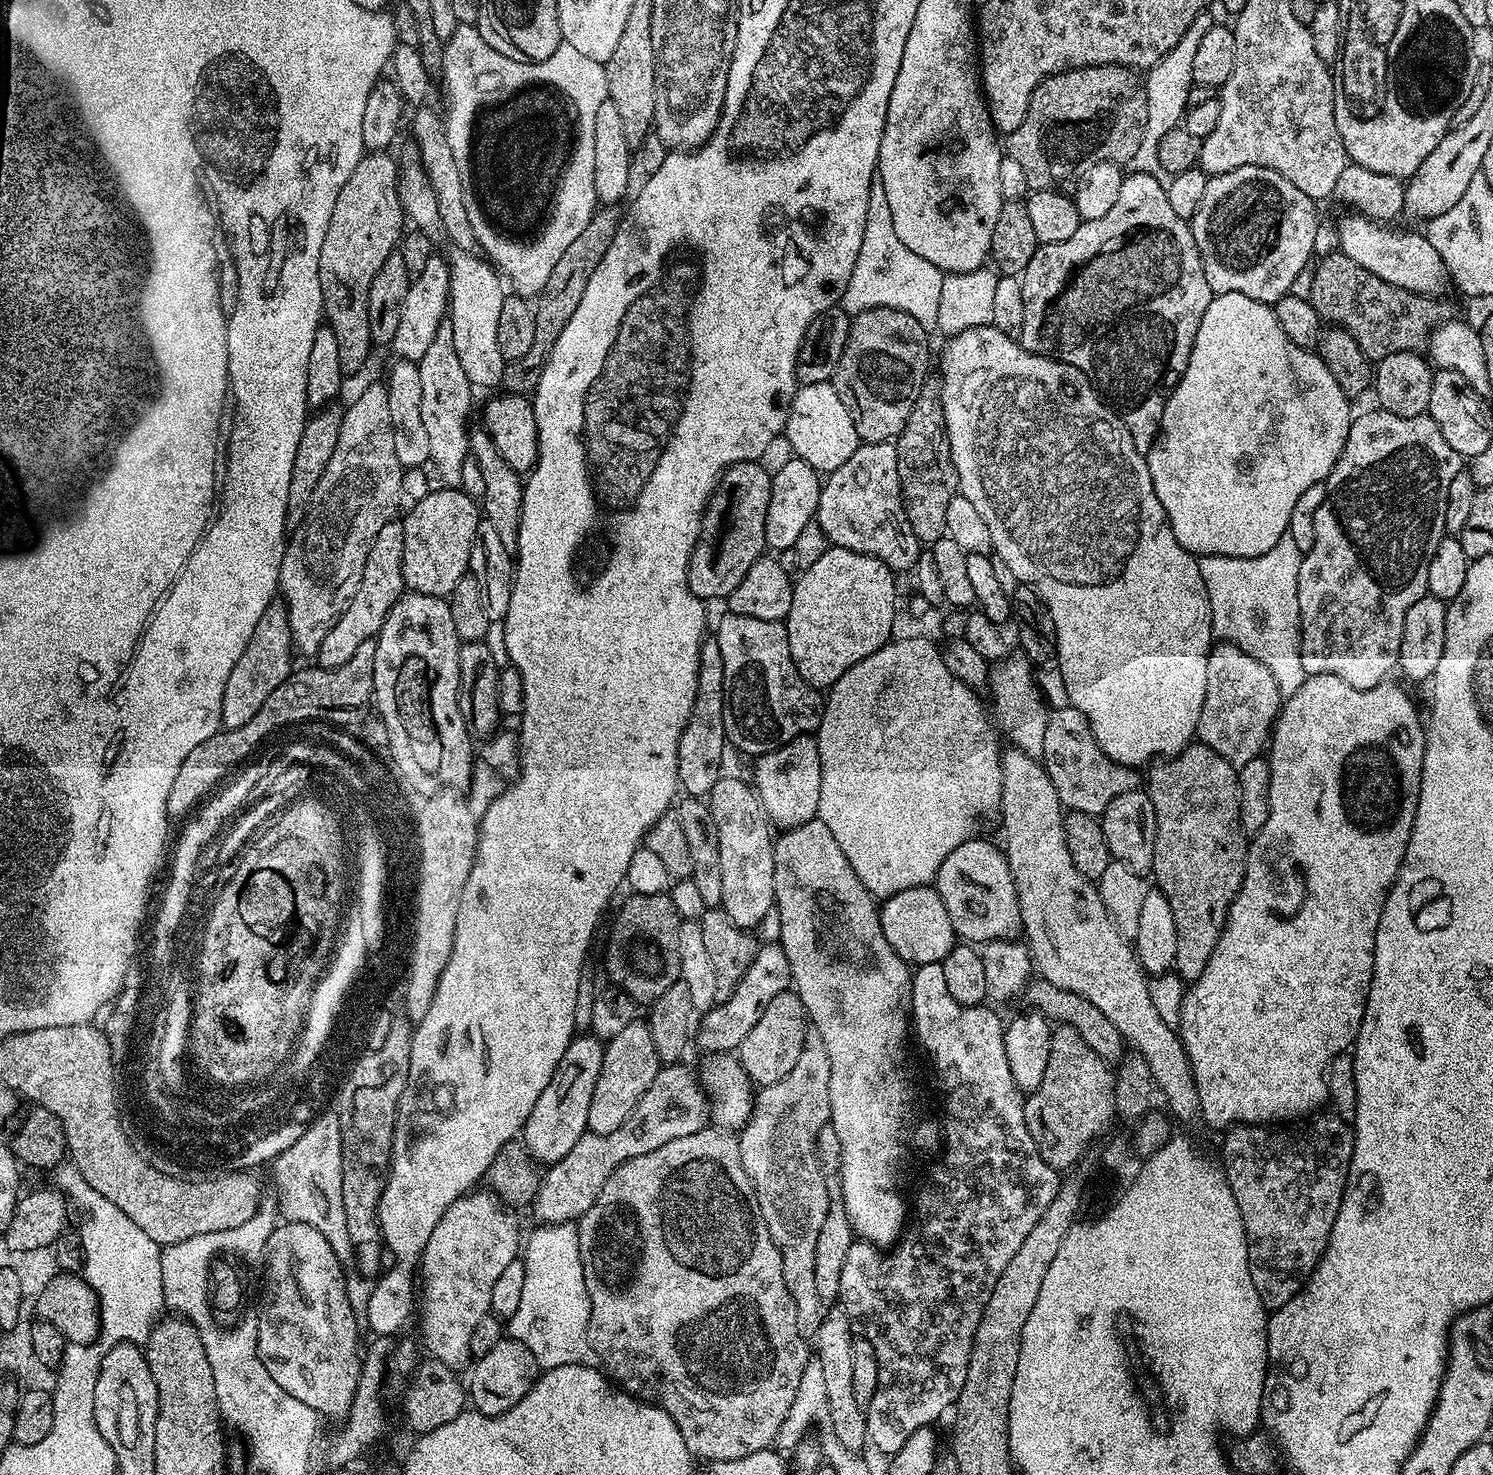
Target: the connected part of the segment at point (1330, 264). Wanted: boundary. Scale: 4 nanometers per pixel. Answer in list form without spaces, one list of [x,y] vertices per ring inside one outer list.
[[[1339,250],[1321,258],[1312,276],[1312,289],[1306,296],[1321,321],[1347,330],[1369,362],[1378,362],[1390,354],[1423,349],[1432,331],[1449,315],[1443,299],[1390,286],[1390,282],[1382,282],[1382,278],[1370,274],[1370,270],[1362,270],[1354,258],[1346,258]]]

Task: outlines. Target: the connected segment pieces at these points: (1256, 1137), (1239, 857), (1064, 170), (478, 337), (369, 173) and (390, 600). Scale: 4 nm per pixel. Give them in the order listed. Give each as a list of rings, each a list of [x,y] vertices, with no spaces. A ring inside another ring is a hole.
[[[1320,1115],[1291,1126],[1233,1126],[1223,1133],[1222,1171],[1242,1214],[1254,1286],[1269,1310],[1286,1306],[1311,1280],[1346,1190],[1356,1133],[1342,1117]]]
[[[1193,742],[1175,758],[1157,759],[1147,772],[1146,791],[1150,802],[1154,802],[1156,819],[1151,875],[1156,876],[1155,887],[1166,894],[1166,902],[1170,902],[1170,911],[1174,914],[1174,926],[1178,929],[1178,954],[1174,971],[1181,980],[1191,982],[1206,970],[1206,964],[1214,954],[1214,946],[1218,946],[1230,906],[1240,893],[1242,878],[1246,874],[1250,840],[1244,835],[1240,821],[1237,769],[1226,762],[1222,754],[1210,750],[1210,746]]]
[[[1103,64],[1089,68],[1070,68],[1047,76],[1036,87],[1018,130],[1007,133],[1006,154],[1022,165],[1032,192],[1068,190],[1090,166],[1098,162],[1114,162],[1124,166],[1138,154],[1138,142],[1146,126],[1146,90],[1144,81],[1133,69],[1120,64]]]
[[[451,247],[448,252],[446,259],[451,286],[448,323],[454,337],[458,362],[475,389],[498,388],[504,381],[505,366],[508,363],[498,348],[499,315],[502,314],[502,302],[506,295],[503,277],[489,261],[473,251]]]
[[[368,152],[354,166],[354,174],[346,178],[346,186],[338,194],[338,202],[334,202],[334,214],[330,218],[330,226],[326,230],[326,242],[322,242],[322,258],[320,259],[320,281],[322,282],[322,298],[324,299],[324,316],[327,327],[334,330],[338,337],[338,358],[342,362],[345,373],[356,372],[368,360],[374,351],[370,334],[370,318],[368,317],[368,299],[370,298],[370,282],[378,270],[382,270],[382,262],[397,251],[400,235],[406,228],[404,207],[400,201],[400,169],[392,154],[388,152]]]
[[[399,519],[386,522],[374,538],[374,546],[370,546],[370,554],[366,554],[364,576],[360,579],[360,588],[354,594],[350,606],[334,622],[330,634],[322,638],[322,646],[314,657],[321,668],[337,668],[350,662],[350,657],[362,646],[362,642],[375,640],[380,635],[386,618],[392,613],[392,607],[405,595],[404,575],[402,574],[402,546],[404,545],[404,526]]]

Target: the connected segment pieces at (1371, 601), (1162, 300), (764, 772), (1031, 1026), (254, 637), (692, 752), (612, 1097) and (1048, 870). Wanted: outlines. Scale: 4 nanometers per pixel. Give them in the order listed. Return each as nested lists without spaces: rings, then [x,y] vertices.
[[[1383,410],[1364,412],[1355,417],[1348,431],[1346,446],[1338,458],[1332,473],[1328,475],[1326,487],[1328,493],[1318,506],[1318,514],[1314,514],[1314,546],[1300,561],[1298,570],[1298,610],[1300,611],[1300,657],[1305,673],[1309,676],[1318,674],[1334,674],[1342,678],[1350,686],[1358,690],[1370,690],[1374,686],[1385,683],[1391,672],[1397,671],[1400,663],[1400,647],[1402,646],[1402,626],[1406,618],[1406,610],[1418,602],[1428,591],[1426,570],[1430,570],[1430,558],[1434,558],[1434,550],[1438,550],[1438,542],[1446,534],[1446,494],[1450,490],[1450,482],[1462,471],[1462,458],[1454,450],[1450,450],[1450,442],[1442,438],[1442,430],[1433,422],[1432,417],[1425,414],[1414,418],[1402,418],[1398,414],[1390,414]]]
[[[1133,171],[1125,175],[1122,191],[1118,193],[1118,202],[1114,202],[1114,206],[1110,206],[1110,210],[1102,214],[1102,218],[1083,221],[1078,230],[1074,230],[1074,235],[1066,238],[1066,242],[1039,245],[1034,258],[1030,258],[1030,266],[1026,266],[1019,279],[1023,299],[1022,330],[1018,337],[1021,346],[1028,352],[1048,356],[1051,360],[1059,360],[1061,364],[1069,364],[1082,370],[1082,374],[1088,376],[1120,417],[1130,438],[1134,438],[1134,446],[1139,452],[1147,454],[1152,448],[1152,443],[1160,435],[1162,410],[1168,401],[1169,391],[1182,378],[1186,362],[1190,362],[1190,350],[1194,346],[1194,334],[1198,334],[1198,322],[1202,314],[1206,314],[1206,306],[1210,306],[1214,295],[1212,287],[1206,282],[1202,258],[1198,254],[1198,246],[1194,242],[1189,221],[1174,214],[1166,189],[1158,186],[1158,182],[1154,182],[1154,178],[1145,172]]]
[[[811,735],[796,736],[790,743],[757,757],[754,764],[752,782],[769,821],[780,830],[807,827],[817,817],[821,797],[821,755],[815,739]]]
[[[943,963],[921,964],[915,969],[912,977],[912,1011],[910,1013],[910,1028],[914,1033],[914,1040],[924,1047],[926,1055],[932,1059],[932,1068],[944,1087],[944,1124],[942,1123],[942,1149],[944,1148],[944,1164],[936,1164],[928,1176],[928,1185],[916,1196],[916,1209],[911,1209],[910,1223],[903,1233],[902,1239],[891,1249],[881,1250],[877,1245],[866,1240],[857,1239],[846,1253],[846,1263],[842,1265],[842,1286],[840,1287],[839,1307],[843,1308],[852,1324],[858,1329],[859,1335],[874,1346],[874,1354],[878,1358],[878,1390],[874,1390],[874,1398],[868,1404],[866,1413],[868,1420],[867,1443],[880,1452],[891,1454],[902,1450],[906,1438],[914,1434],[914,1430],[922,1430],[935,1425],[936,1419],[944,1411],[951,1409],[962,1394],[962,1386],[966,1386],[966,1366],[970,1362],[974,1334],[978,1330],[978,1322],[984,1313],[986,1302],[990,1302],[990,1294],[994,1290],[994,1282],[1002,1278],[1002,1270],[1010,1263],[1010,1258],[1018,1254],[1018,1246],[1026,1242],[1026,1234],[1038,1226],[1038,1218],[1046,1214],[1046,1206],[1054,1202],[1054,1194],[1058,1194],[1061,1177],[1057,1169],[1050,1167],[1038,1154],[1034,1138],[1028,1129],[1024,1117],[1025,1094],[1031,1094],[1042,1086],[1042,1078],[1046,1074],[1046,1062],[1050,1062],[1050,1038],[1054,1028],[1048,1017],[1039,1010],[1027,1010],[1021,1016],[1016,1016],[1008,1024],[1004,1032],[1004,1024],[994,1009],[984,1004],[966,1006],[950,994],[946,987],[946,970]]]
[[[277,598],[270,606],[266,606],[262,618],[258,618],[258,626],[254,626],[254,634],[250,634],[250,642],[246,642],[246,650],[242,650],[242,658],[230,672],[230,678],[226,680],[226,690],[222,698],[221,725],[225,729],[241,728],[262,710],[266,698],[286,682],[286,678],[292,675],[294,665],[294,645],[290,634],[290,620],[288,607],[283,599]]]
[[[714,638],[705,639],[700,645],[700,669],[698,670],[698,690],[694,698],[694,706],[690,710],[690,718],[682,730],[682,738],[678,742],[678,778],[680,788],[689,797],[704,798],[714,790],[722,775],[720,767],[724,764],[724,671],[722,670],[722,650],[718,650],[718,642]]]
[[[635,1018],[626,1030],[607,1040],[604,1044],[602,1070],[598,1074],[598,1086],[594,1086],[594,1098],[590,1098],[588,1131],[610,1134],[610,1130],[618,1130],[618,1126],[622,1126],[636,1109],[642,1094],[650,1090],[661,1067],[658,1050],[654,1048],[654,1034],[643,1019]]]
[[[1015,746],[1003,749],[1000,765],[1002,798],[998,821],[1000,820],[1000,832],[1004,835],[1002,851],[1010,866],[1014,886],[1018,890],[1022,936],[1031,953],[1039,979],[1062,990],[1082,994],[1086,1002],[1094,1002],[1094,1006],[1098,1006],[1098,1010],[1102,1010],[1102,1014],[1106,1014],[1106,1018],[1110,1018],[1110,1022],[1118,1026],[1118,1034],[1122,1034],[1125,1045],[1132,1047],[1133,1044],[1136,1047],[1133,1048],[1135,1055],[1146,1058],[1146,1066],[1150,1066],[1150,1074],[1154,1074],[1157,1089],[1162,1096],[1164,1092],[1165,1098],[1168,1099],[1167,1111],[1184,1124],[1199,1121],[1200,1103],[1184,1043],[1173,1025],[1162,1022],[1162,1014],[1158,1014],[1158,1006],[1154,1006],[1154,998],[1148,989],[1149,977],[1140,966],[1136,949],[1130,943],[1129,937],[1123,936],[1117,930],[1116,923],[1110,918],[1102,902],[1099,887],[1093,881],[1087,880],[1074,866],[1074,858],[1070,856],[1068,845],[1068,832],[1064,829],[1066,809],[1060,803],[1058,790],[1054,790],[1054,782],[1050,782],[1048,771],[1037,757],[1026,754]]]

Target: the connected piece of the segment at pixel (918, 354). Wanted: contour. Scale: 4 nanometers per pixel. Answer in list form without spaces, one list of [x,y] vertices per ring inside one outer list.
[[[871,308],[852,317],[846,350],[842,350],[842,358],[830,383],[836,388],[838,398],[842,398],[842,406],[850,410],[854,430],[858,430],[863,443],[887,444],[895,441],[906,426],[906,418],[910,418],[914,402],[918,402],[920,391],[926,387],[927,380],[924,379],[928,376],[928,336],[929,333],[921,324],[914,322],[910,314],[902,314],[898,310]]]

